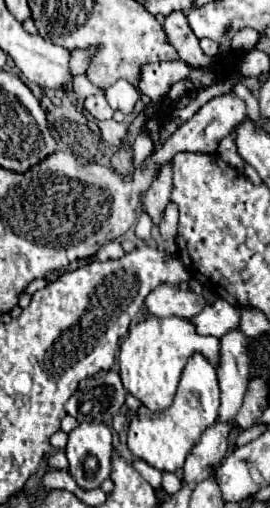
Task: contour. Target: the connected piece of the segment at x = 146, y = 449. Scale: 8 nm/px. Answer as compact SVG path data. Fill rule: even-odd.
M199 354L189 358L173 404L159 414L145 414L145 406L133 414L127 430L127 448L137 458L161 472L175 472L183 468L187 454L199 444L203 430L219 420L219 382L215 368Z

